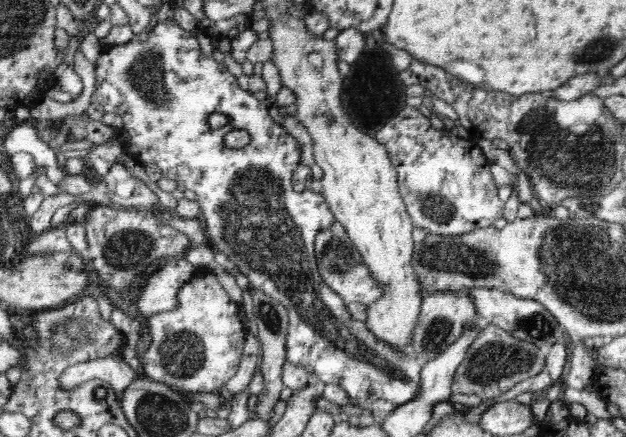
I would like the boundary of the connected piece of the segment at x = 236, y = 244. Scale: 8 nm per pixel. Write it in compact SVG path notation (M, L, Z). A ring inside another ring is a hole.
M174 19L157 23L152 32L144 30L140 34L134 35L134 38L127 44L104 47L95 63L95 78L94 96L100 102L103 110L106 113L114 113L121 116L124 121L122 130L128 136L121 143L123 152L144 166L146 164L158 166L162 177L176 180L177 184L182 184L186 189L195 192L195 198L199 202L203 214L202 218L204 218L206 232L208 232L208 238L210 238L209 245L212 246L215 252L224 253L228 259L234 262L234 266L248 278L251 289L256 289L268 296L272 296L272 298L275 298L286 307L289 318L288 338L286 338L286 360L293 365L304 367L308 373L316 374L326 384L341 386L348 393L353 405L358 406L361 410L369 410L378 419L388 416L395 408L412 400L419 391L423 363L413 354L399 352L399 350L395 350L389 344L377 340L374 333L366 328L364 321L356 320L351 315L343 298L331 288L328 288L319 274L317 260L315 259L315 238L322 229L332 226L332 223L336 221L335 216L322 194L310 191L296 192L292 187L292 174L301 165L300 156L302 156L302 148L300 147L300 142L292 137L283 125L276 124L272 120L270 114L268 114L266 99L260 101L258 98L255 98L253 93L244 91L238 85L238 78L232 75L222 62L216 61L213 56L204 56L202 54L202 48L200 48L195 33L187 32L184 28L180 28ZM230 130L246 130L250 134L250 142L244 148L240 148L240 150L226 148L224 146L224 134L228 134Z

